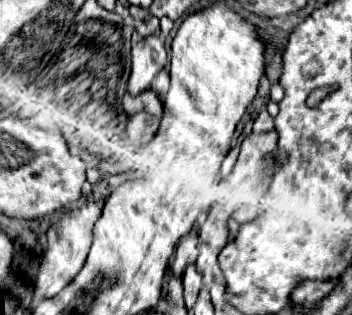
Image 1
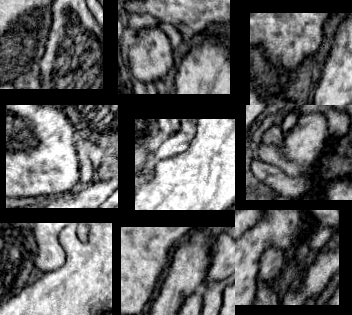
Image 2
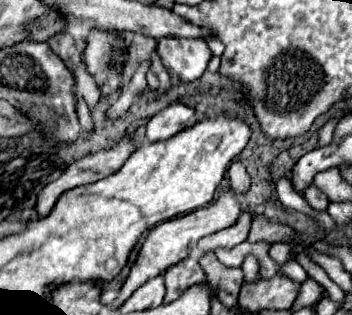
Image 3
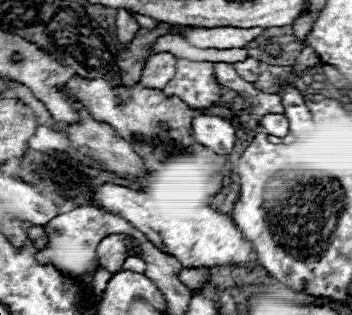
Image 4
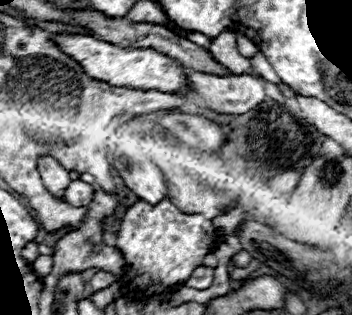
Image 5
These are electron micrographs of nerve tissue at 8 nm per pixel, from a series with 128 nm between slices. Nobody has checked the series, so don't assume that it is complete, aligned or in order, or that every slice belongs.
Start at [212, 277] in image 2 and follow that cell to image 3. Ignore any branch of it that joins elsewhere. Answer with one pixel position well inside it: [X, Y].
[229, 282]

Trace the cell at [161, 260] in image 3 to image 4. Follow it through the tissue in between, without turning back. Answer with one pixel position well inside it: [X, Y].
[202, 239]

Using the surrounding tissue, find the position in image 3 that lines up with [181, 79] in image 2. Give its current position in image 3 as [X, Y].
[206, 93]

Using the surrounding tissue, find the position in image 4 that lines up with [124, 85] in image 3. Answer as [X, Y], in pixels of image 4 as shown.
[209, 77]

